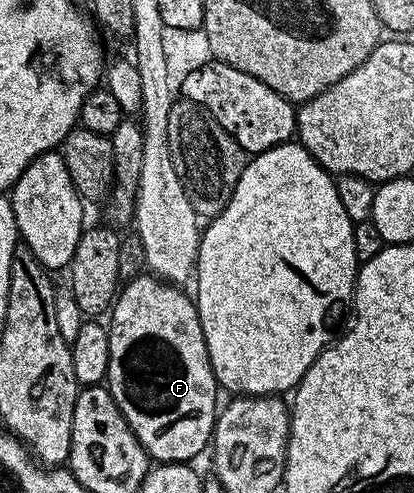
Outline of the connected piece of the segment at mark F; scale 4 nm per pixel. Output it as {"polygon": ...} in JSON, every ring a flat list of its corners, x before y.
{"polygon":[[143,273,119,290,108,315,110,356,105,386,147,456,159,464,189,464,194,461,190,459,196,458,205,447,207,450,212,443,214,420,220,410,220,388,208,357,198,305,182,291,185,290,169,281]]}

